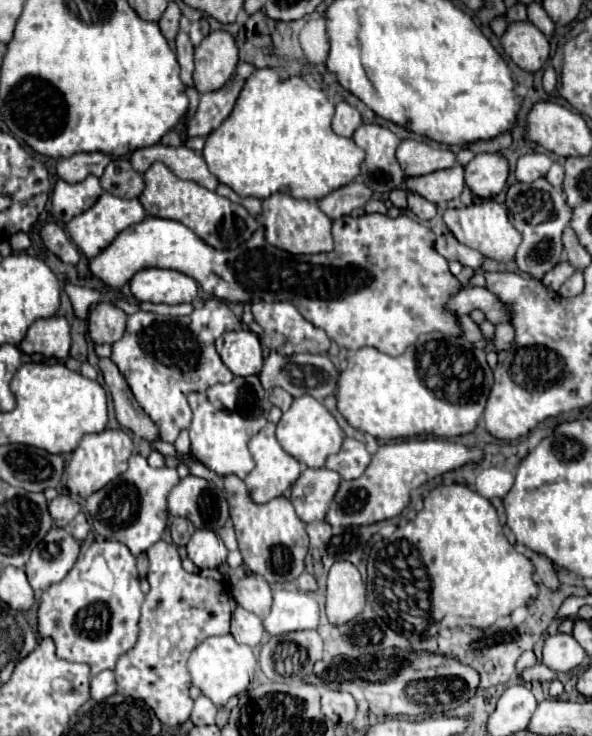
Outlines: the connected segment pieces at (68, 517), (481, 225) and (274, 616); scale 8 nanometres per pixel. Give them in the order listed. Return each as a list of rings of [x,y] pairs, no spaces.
[[[66,494],[56,496],[48,504],[48,510],[50,510],[50,516],[54,520],[54,526],[60,526],[60,528],[64,528],[68,522],[72,522],[72,518],[80,512],[80,509],[80,506],[70,496],[66,496]]]
[[[492,198],[474,202],[472,206],[464,206],[464,208],[448,208],[444,212],[444,222],[446,222],[448,230],[456,236],[458,242],[482,252],[490,260],[508,262],[514,258],[514,254],[520,246],[520,232],[510,224],[506,206],[498,204]]]
[[[276,590],[272,612],[264,618],[264,628],[270,636],[310,630],[316,628],[320,620],[320,608],[312,594],[300,590]]]

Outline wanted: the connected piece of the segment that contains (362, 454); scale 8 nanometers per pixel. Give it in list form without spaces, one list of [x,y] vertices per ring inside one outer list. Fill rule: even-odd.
[[[346,438],[342,444],[342,450],[326,460],[326,468],[338,472],[344,480],[354,480],[354,478],[360,478],[360,474],[364,474],[370,458],[372,456],[366,450],[364,442]]]

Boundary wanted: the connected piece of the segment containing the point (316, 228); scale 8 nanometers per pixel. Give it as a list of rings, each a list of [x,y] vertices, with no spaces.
[[[276,192],[262,202],[262,214],[258,221],[265,230],[265,238],[276,248],[288,250],[290,254],[320,254],[334,248],[330,226],[332,220],[318,208],[316,202],[298,200],[290,194]]]

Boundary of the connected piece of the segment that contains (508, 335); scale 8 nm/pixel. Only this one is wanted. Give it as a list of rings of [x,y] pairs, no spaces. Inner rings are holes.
[[[498,324],[496,326],[496,334],[494,334],[494,346],[496,346],[496,350],[508,350],[512,340],[514,340],[512,324]]]

